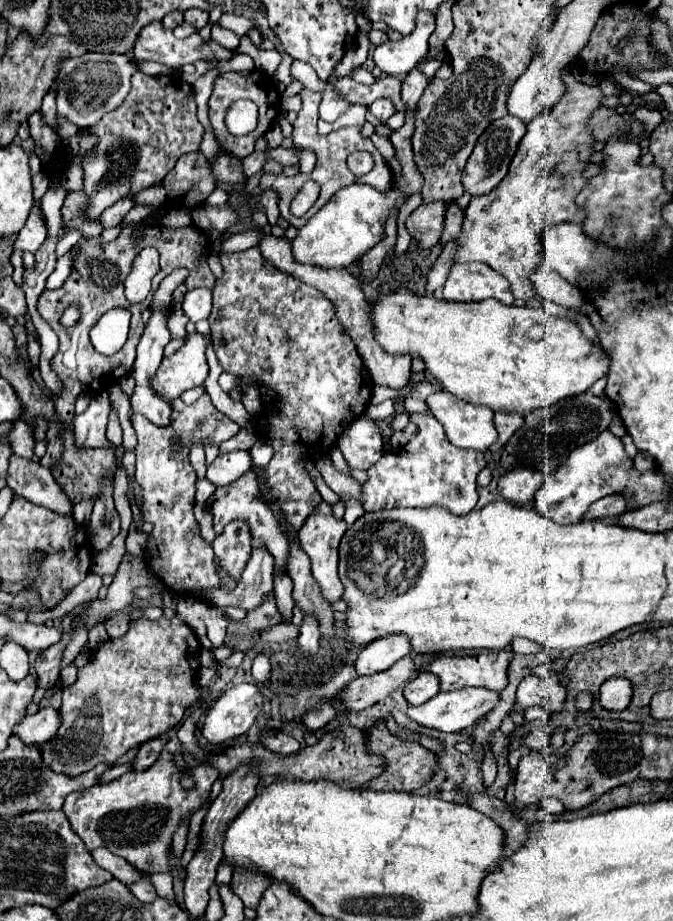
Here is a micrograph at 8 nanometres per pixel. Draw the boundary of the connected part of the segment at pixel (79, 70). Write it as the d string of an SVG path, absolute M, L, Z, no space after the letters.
M84 54L62 62L56 76L56 104L58 114L74 122L76 126L94 126L108 110L120 106L124 94L128 94L132 78L132 58L120 54Z

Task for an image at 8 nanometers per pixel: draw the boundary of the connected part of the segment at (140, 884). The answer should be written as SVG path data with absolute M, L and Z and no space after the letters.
M140 872L140 874L142 874L142 878L138 882L134 882L134 884L128 884L128 888L142 904L150 904L150 902L156 900L156 890L154 890L152 882L148 880L150 872Z

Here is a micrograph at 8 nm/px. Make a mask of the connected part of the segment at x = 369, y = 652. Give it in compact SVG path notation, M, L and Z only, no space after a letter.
M392 634L388 638L370 642L364 650L360 650L352 666L358 676L372 676L372 674L388 670L392 664L396 664L400 658L408 654L410 654L408 638Z

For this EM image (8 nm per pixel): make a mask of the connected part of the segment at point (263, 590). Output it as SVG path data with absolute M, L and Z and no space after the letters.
M260 546L252 548L252 556L248 564L244 566L244 572L232 590L210 590L204 598L208 598L214 606L238 606L244 610L260 606L264 600L264 594L272 592L272 570L274 570L274 558L272 554Z

